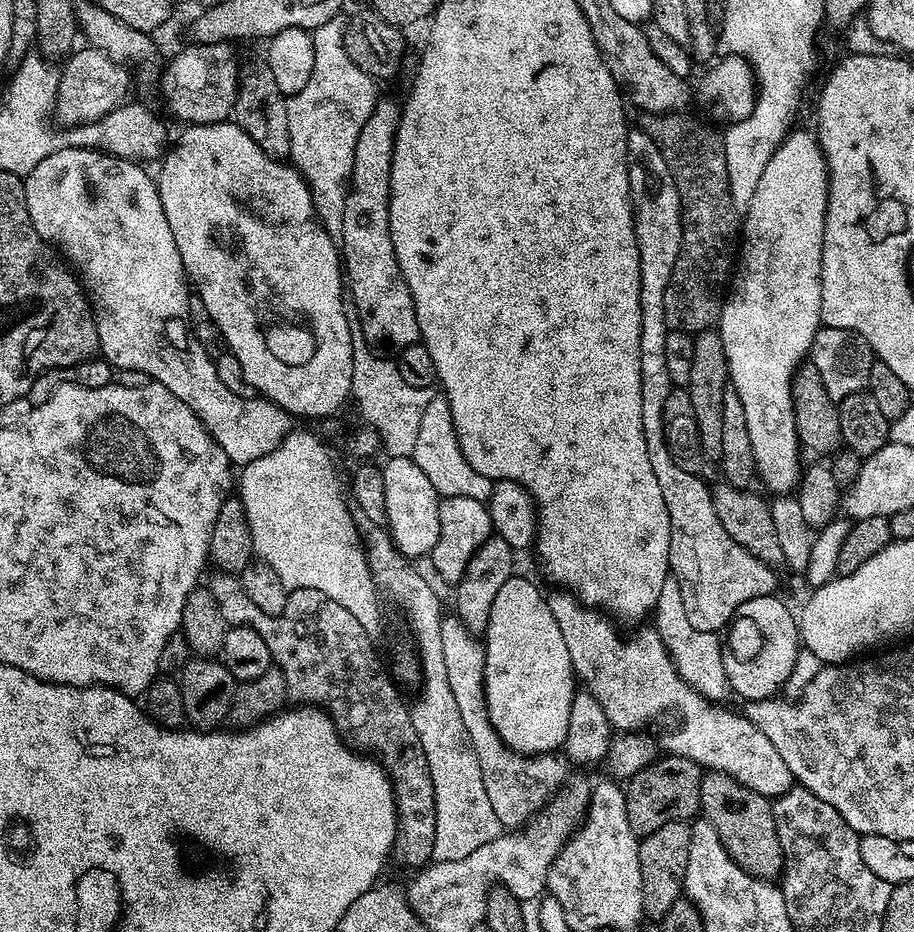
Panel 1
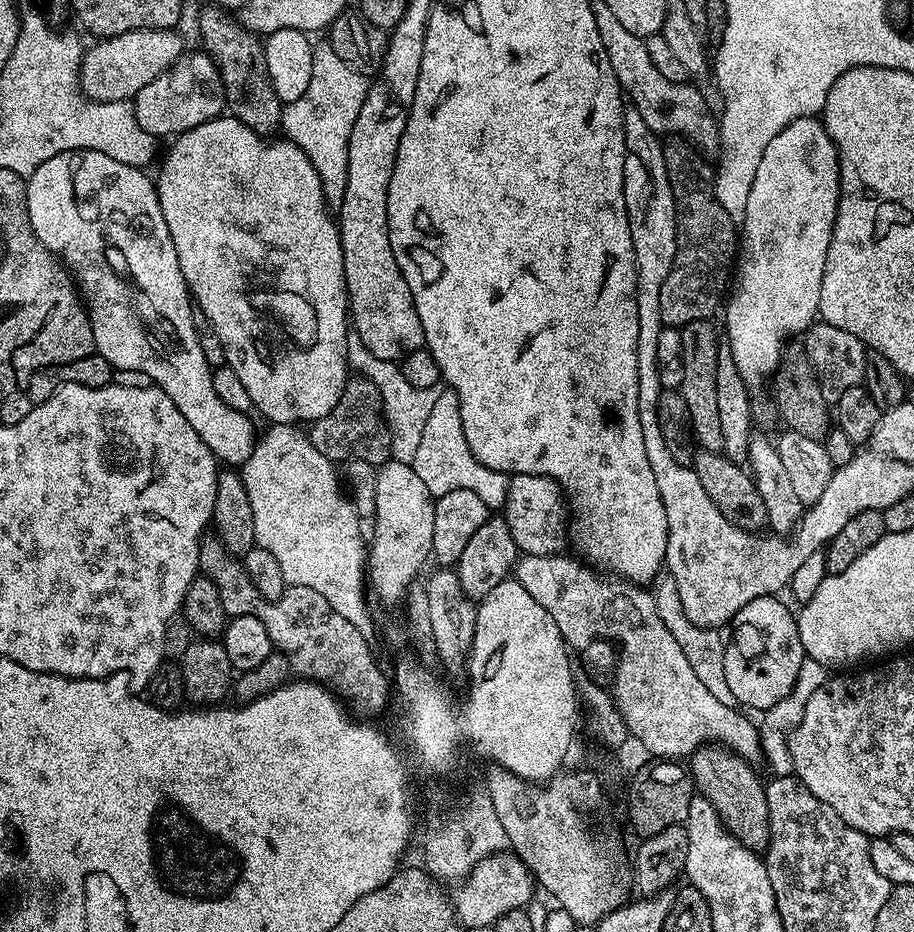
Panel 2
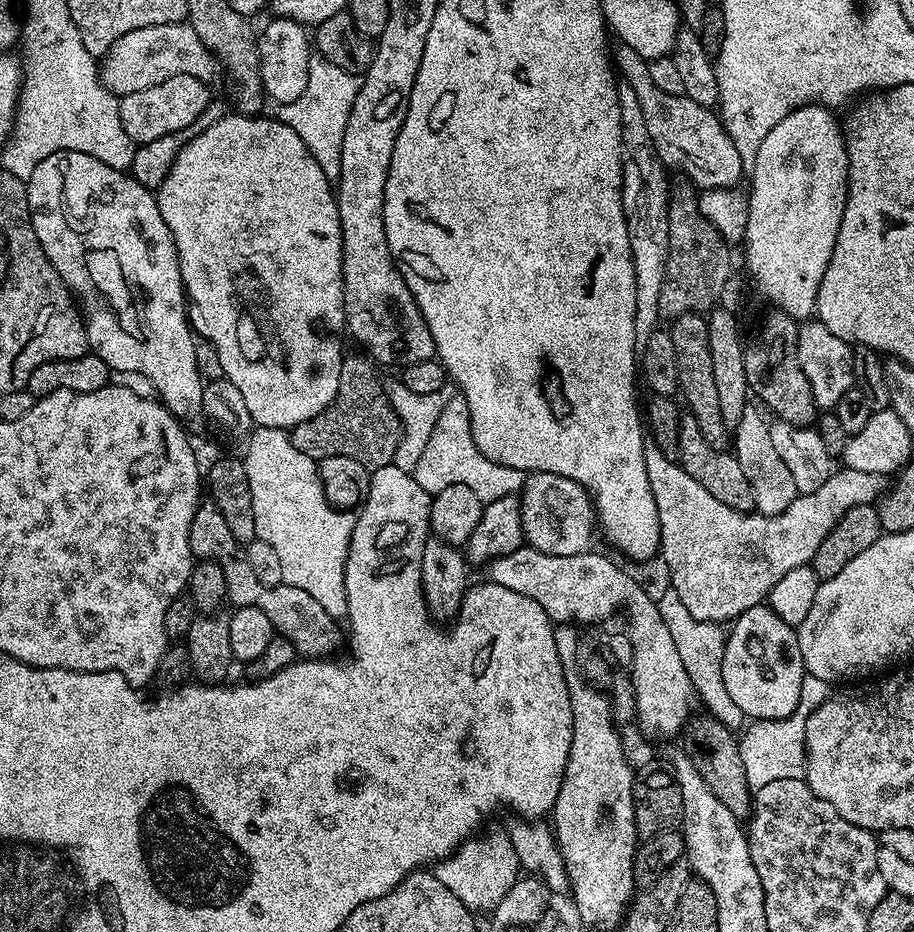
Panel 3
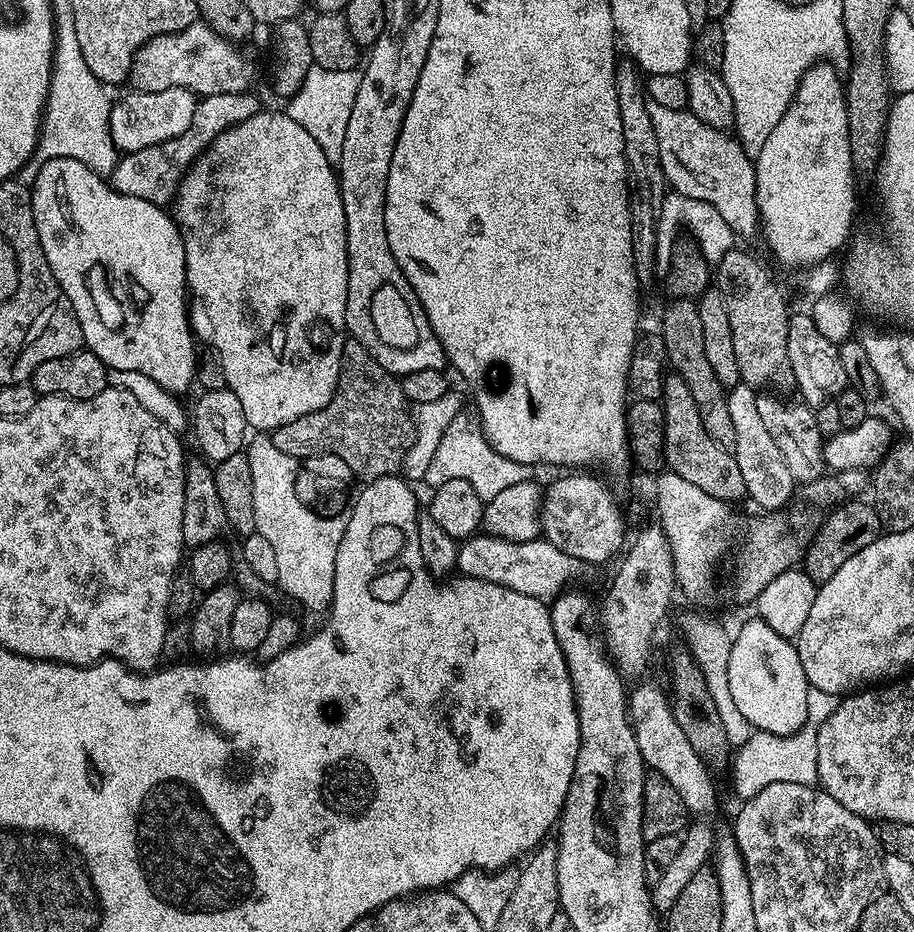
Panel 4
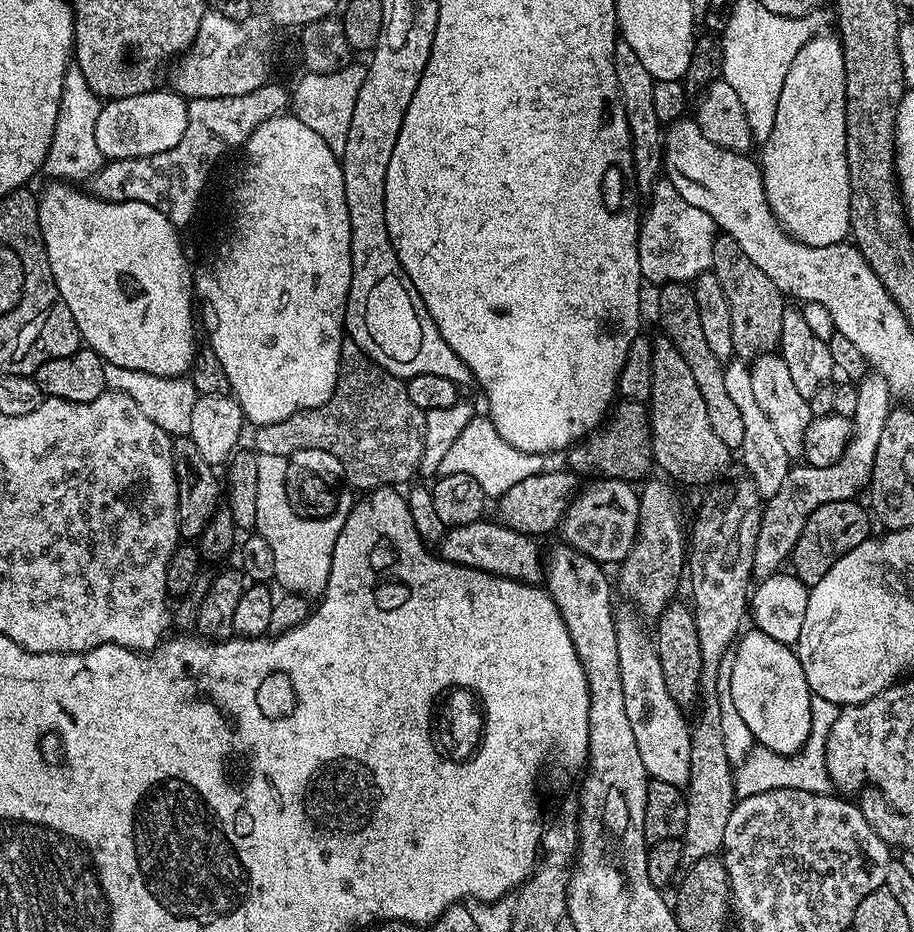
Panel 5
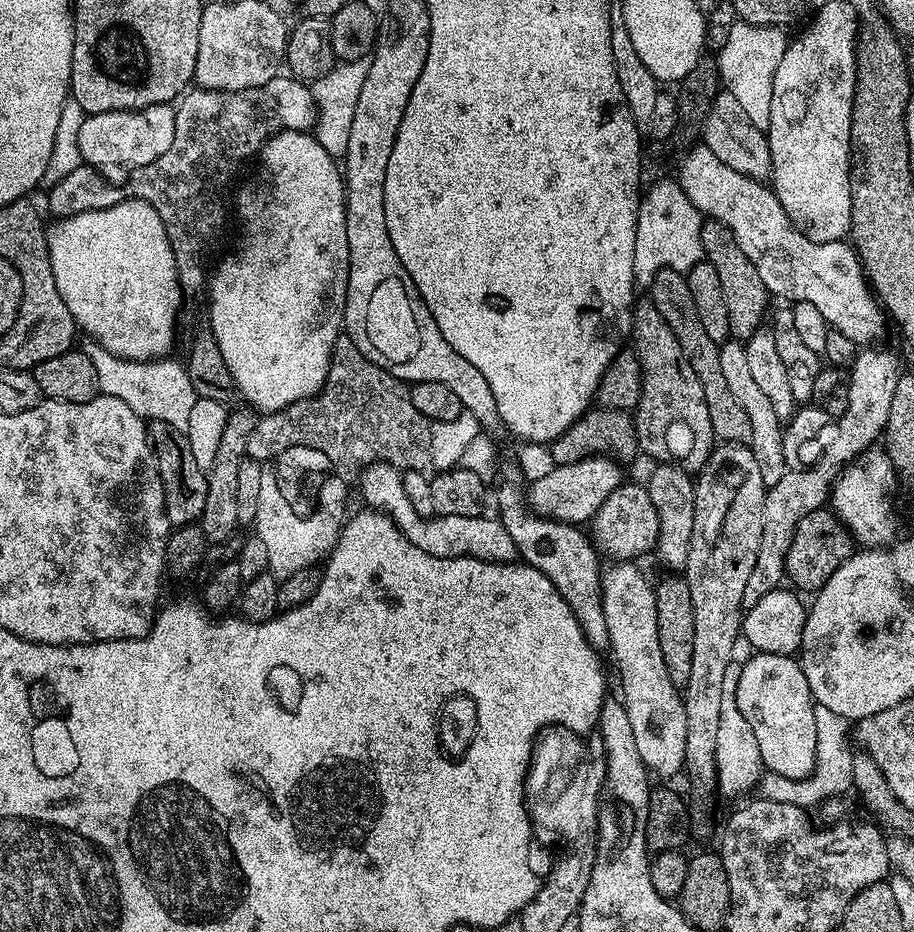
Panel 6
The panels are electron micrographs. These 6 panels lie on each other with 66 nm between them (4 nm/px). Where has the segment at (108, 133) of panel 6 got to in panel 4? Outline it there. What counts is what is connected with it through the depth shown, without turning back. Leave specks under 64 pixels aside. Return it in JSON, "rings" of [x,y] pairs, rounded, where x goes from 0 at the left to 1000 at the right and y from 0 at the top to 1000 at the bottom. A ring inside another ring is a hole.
{"rings":[[[202,94],[167,99],[144,97],[141,100],[141,103],[133,104],[131,108],[128,106],[124,111],[123,120],[119,122],[119,142],[132,164],[155,161],[160,157],[195,148],[195,144],[199,144],[204,135],[208,135],[217,111],[214,100]]]}

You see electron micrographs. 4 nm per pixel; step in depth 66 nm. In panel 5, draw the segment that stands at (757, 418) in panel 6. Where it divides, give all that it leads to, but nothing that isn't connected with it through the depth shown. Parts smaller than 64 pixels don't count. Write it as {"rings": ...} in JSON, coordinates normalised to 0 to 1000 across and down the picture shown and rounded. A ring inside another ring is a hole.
{"rings":[[[802,384],[792,391],[792,405],[794,406],[794,420],[803,431],[803,437],[812,444],[812,479],[807,482],[807,489],[814,492],[813,505],[822,511],[825,521],[833,533],[839,534],[851,530],[856,517],[860,517],[860,509],[864,501],[864,490],[860,479],[856,479],[856,470],[847,461],[842,448],[829,436],[825,418],[821,411],[821,394],[815,387]]]}

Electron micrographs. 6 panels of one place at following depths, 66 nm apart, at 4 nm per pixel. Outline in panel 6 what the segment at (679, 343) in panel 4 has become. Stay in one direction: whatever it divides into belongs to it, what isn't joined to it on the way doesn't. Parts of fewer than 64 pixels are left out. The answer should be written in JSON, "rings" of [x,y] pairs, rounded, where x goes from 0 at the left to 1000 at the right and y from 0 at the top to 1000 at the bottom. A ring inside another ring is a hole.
{"rings":[[[724,288],[711,308],[711,321],[720,337],[729,341],[733,354],[737,354],[737,363],[742,363],[746,371],[746,380],[751,380],[755,393],[759,393],[759,401],[764,401],[764,410],[768,410],[768,423],[772,423],[772,440],[777,440],[777,457],[784,473],[818,477],[821,448],[816,448],[816,440],[812,440],[812,436],[807,436],[806,429],[803,428],[803,423],[799,423],[794,405],[790,402],[788,370],[772,358],[772,353],[764,341],[759,319],[755,317],[752,295],[742,290]]]}

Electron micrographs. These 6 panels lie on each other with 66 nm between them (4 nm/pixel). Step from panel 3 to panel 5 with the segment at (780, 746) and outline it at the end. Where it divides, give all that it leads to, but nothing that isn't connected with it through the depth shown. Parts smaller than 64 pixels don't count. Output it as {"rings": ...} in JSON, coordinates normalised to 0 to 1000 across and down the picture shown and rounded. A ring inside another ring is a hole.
{"rings":[[[888,746],[886,753],[887,785],[880,802],[868,811],[851,810],[849,806],[834,799],[824,802],[813,819],[804,823],[804,850],[807,856],[819,855],[824,852],[837,851],[845,847],[873,847],[886,851],[907,851],[909,837],[907,827],[904,826],[903,803],[904,793],[908,782],[917,773],[920,759],[912,754]]]}

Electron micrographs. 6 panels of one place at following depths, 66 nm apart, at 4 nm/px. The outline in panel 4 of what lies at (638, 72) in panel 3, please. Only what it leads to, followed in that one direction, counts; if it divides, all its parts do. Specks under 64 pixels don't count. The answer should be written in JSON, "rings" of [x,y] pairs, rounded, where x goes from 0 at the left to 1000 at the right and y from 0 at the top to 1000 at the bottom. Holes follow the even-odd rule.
{"rings":[[[710,108],[708,118],[719,145],[730,201],[751,212],[777,218],[806,254],[828,252],[832,226],[827,216],[827,180],[809,150],[791,138],[772,135],[749,116],[731,118],[729,114]]]}

